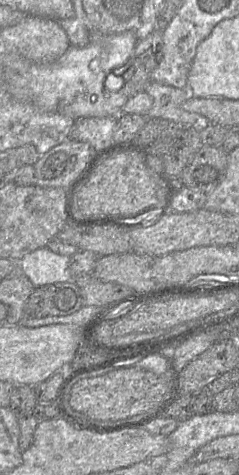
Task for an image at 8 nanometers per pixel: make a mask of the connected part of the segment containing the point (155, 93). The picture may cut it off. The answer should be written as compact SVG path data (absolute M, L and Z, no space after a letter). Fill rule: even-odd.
M151 81L145 90L152 100L153 105L148 112L147 118L164 118L177 122L178 124L193 125L200 129L210 124L204 116L186 111L182 104L191 96L190 91L186 88L175 88L163 83Z

